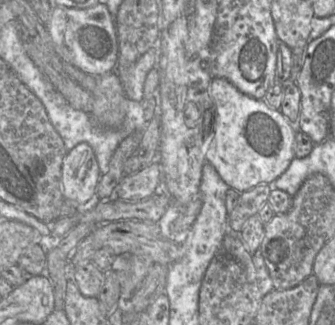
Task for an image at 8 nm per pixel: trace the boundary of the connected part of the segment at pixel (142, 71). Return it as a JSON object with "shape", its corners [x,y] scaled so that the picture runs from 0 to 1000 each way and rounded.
{"shape":[[[478,132],[460,135],[397,200],[379,212],[343,209],[367,262],[376,298],[409,314],[427,311],[430,252],[442,222],[466,206],[466,163],[475,160]]]}

